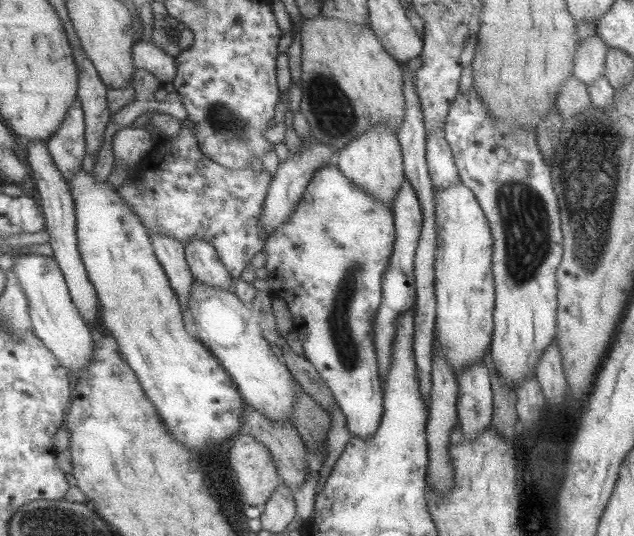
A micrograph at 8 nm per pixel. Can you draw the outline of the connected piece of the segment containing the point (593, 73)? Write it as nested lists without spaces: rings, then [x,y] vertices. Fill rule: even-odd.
[[[595,34],[592,38],[580,40],[577,48],[573,74],[585,85],[593,85],[600,77],[604,77],[606,53],[609,47]]]

